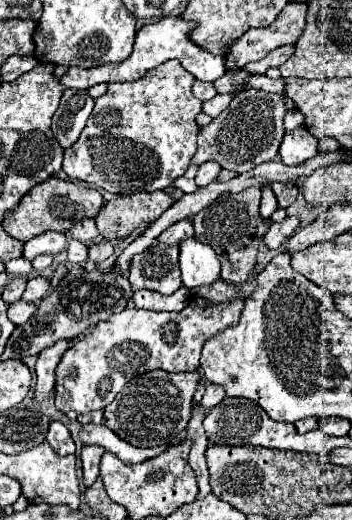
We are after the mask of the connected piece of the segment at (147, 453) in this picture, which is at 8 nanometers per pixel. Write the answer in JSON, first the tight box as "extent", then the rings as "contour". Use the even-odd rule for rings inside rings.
{"extent":[100,444,168,464],"contour":[[[100,444],[104,450],[116,454],[124,464],[140,464],[144,460],[150,460],[158,454],[162,454],[164,450],[168,450],[168,446],[156,446],[156,448],[134,448],[132,444]]]}

